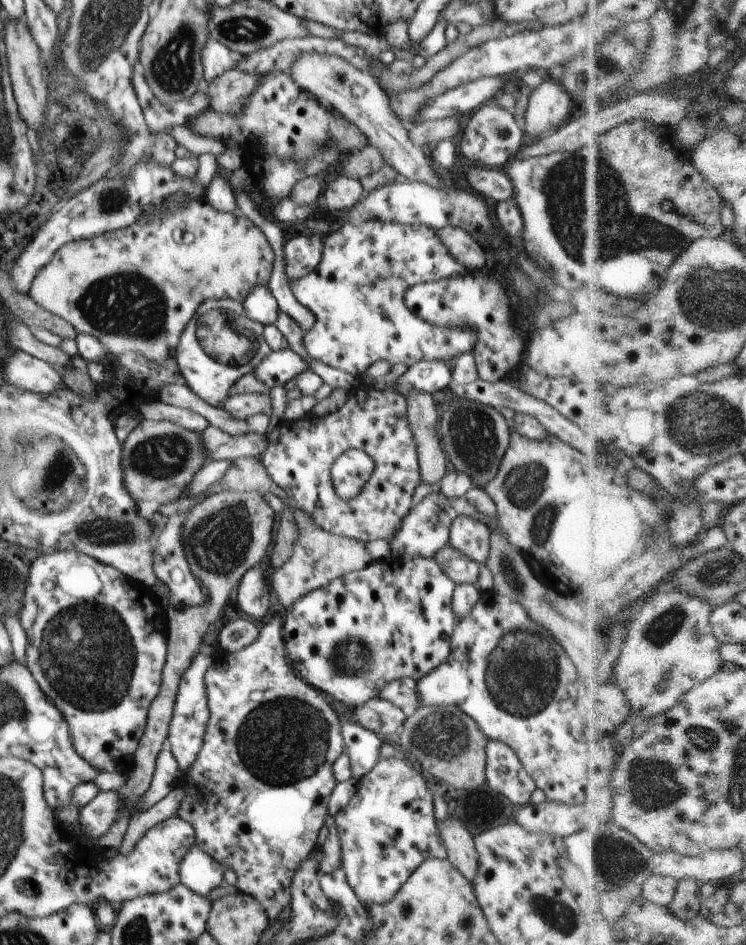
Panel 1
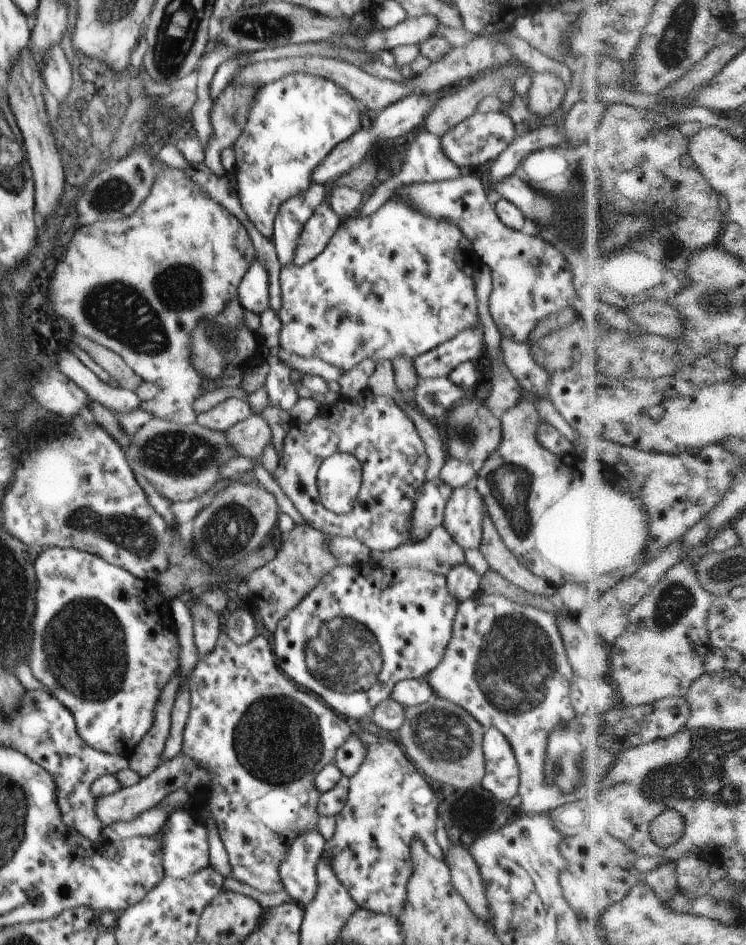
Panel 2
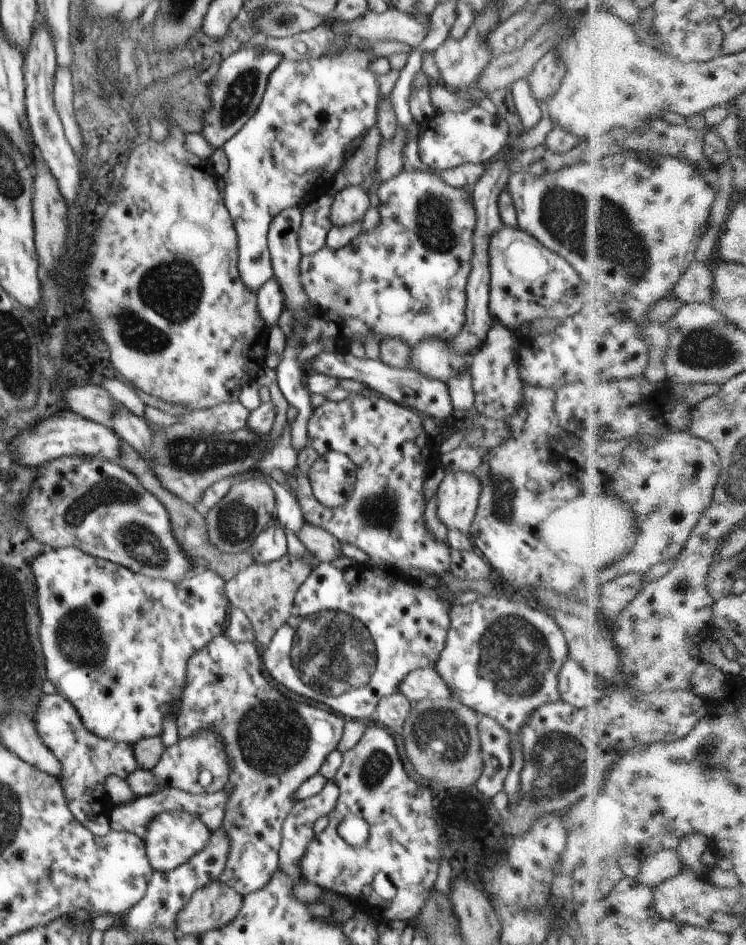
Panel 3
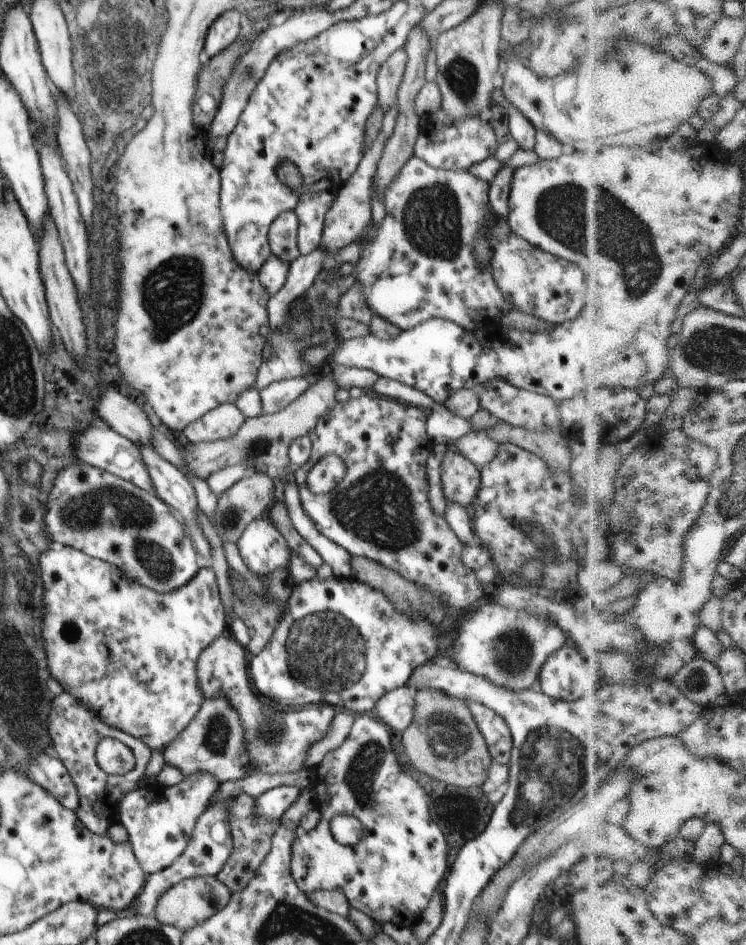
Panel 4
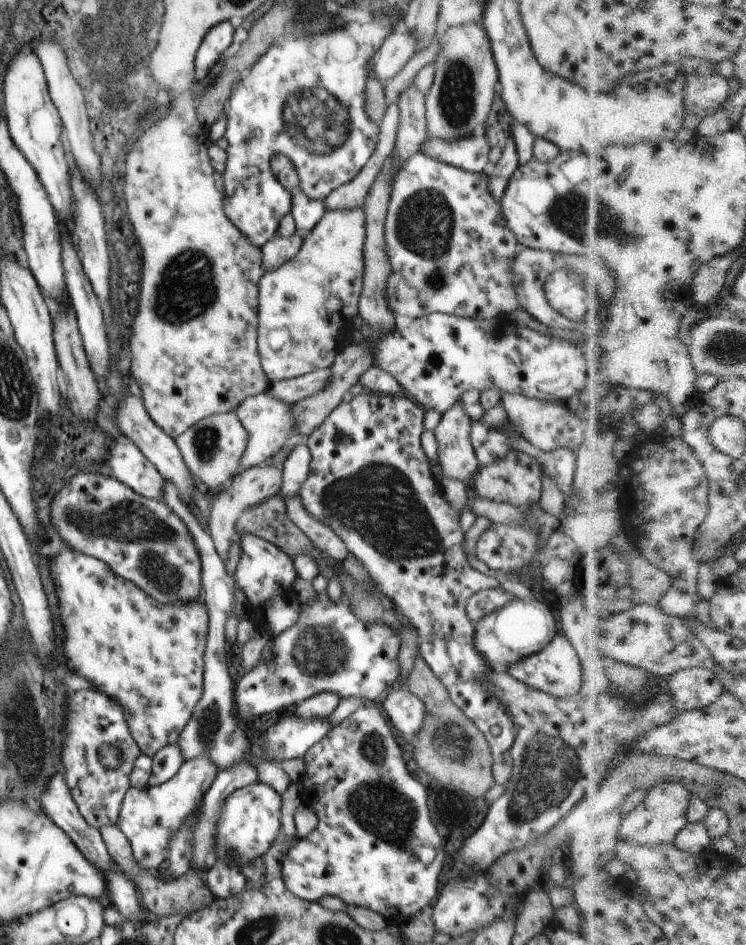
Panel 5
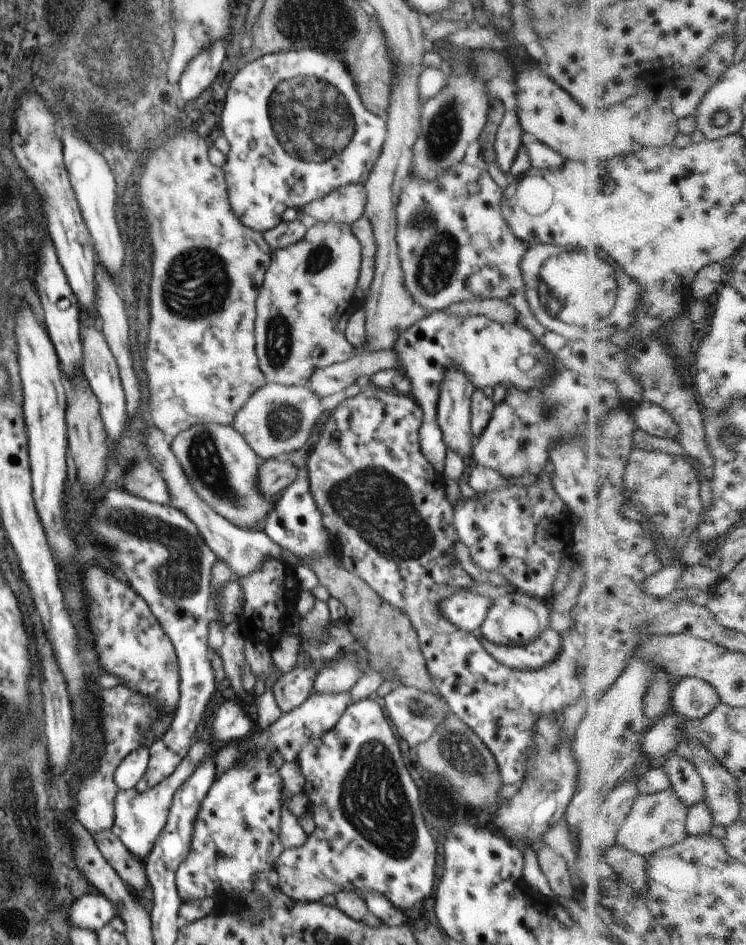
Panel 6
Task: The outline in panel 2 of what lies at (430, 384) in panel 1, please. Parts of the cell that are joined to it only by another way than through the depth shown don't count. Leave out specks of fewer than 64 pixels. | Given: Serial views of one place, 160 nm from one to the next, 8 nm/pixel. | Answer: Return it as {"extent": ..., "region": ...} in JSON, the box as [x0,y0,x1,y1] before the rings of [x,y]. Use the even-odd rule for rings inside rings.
{"extent":[414,320,485,378],"region":[[[478,320],[474,328],[466,328],[454,338],[414,359],[417,378],[443,378],[456,366],[474,362],[485,355],[484,328]]]}

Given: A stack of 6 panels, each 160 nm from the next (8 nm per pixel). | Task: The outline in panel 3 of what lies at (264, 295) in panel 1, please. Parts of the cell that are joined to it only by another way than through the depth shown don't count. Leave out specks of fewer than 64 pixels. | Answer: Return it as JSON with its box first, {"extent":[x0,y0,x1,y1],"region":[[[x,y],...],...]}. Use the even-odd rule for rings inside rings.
{"extent":[220,35,380,292],"region":[[[336,35],[331,39],[336,45],[334,54],[332,51],[331,55],[324,54],[302,62],[282,59],[268,76],[264,96],[252,117],[222,146],[229,165],[226,174],[220,177],[224,180],[223,202],[238,236],[239,274],[250,291],[257,292],[274,276],[267,244],[272,220],[288,208],[302,209],[332,192],[335,172],[344,166],[350,144],[376,125],[380,84],[379,76],[370,66],[378,56],[373,48],[371,51],[361,50],[358,45],[362,41],[362,38]]]}

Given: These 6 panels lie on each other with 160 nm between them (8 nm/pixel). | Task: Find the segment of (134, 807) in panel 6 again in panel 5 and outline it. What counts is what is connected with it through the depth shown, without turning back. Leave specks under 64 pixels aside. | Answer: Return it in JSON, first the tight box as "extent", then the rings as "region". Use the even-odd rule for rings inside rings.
{"extent":[117,757,217,872],"region":[[[208,757],[184,761],[176,776],[158,786],[130,787],[124,795],[117,824],[130,841],[134,858],[140,868],[158,872],[169,857],[171,838],[183,827],[185,820],[201,806],[201,800],[212,786],[217,766]]]}

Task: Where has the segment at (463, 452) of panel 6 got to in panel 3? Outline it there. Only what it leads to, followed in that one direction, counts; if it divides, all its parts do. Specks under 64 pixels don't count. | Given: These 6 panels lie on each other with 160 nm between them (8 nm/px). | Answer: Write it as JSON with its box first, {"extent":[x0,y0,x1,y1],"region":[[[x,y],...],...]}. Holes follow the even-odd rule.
{"extent":[436,469,482,535],"region":[[[443,469],[444,478],[436,490],[438,518],[447,528],[469,535],[482,492],[480,482],[473,473]]]}

